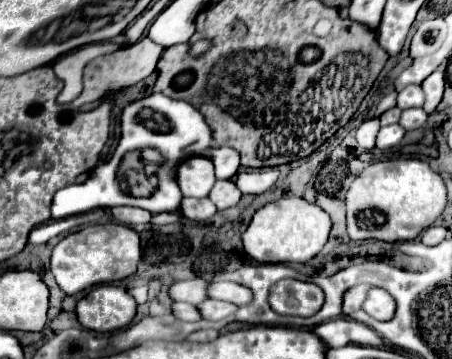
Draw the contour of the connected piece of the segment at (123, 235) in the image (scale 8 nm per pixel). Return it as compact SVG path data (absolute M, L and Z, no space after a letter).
M88 225L76 233L66 235L52 251L50 271L56 283L66 295L76 295L92 285L122 281L136 273L136 265L142 257L140 237L134 229L124 225Z

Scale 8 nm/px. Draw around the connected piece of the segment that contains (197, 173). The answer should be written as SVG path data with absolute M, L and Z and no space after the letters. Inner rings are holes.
M206 157L186 159L178 167L178 185L184 197L206 197L214 185L214 165Z

